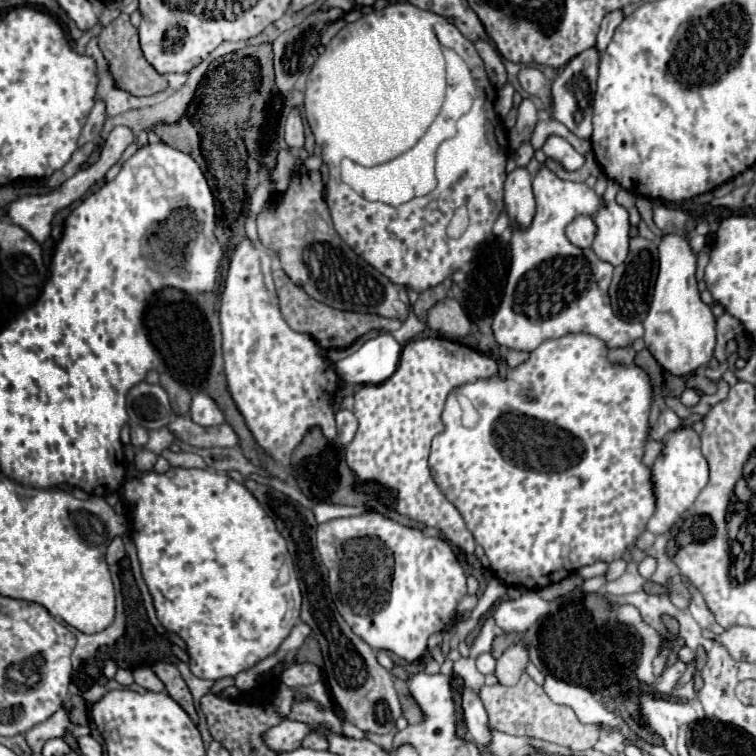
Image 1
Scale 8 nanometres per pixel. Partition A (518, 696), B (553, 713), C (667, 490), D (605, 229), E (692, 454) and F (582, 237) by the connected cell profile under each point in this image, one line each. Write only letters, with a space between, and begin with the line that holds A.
A B
C E
D
F

